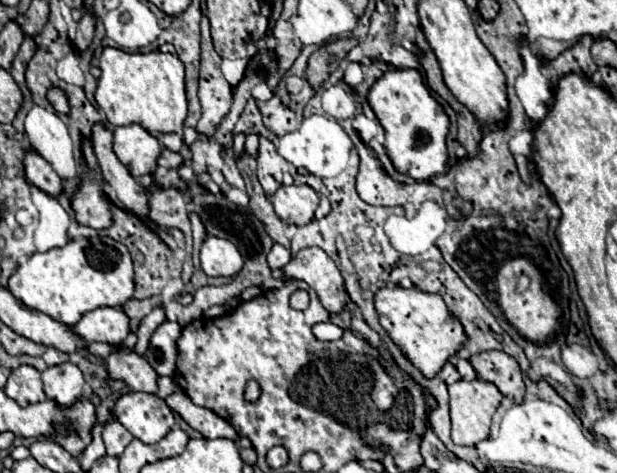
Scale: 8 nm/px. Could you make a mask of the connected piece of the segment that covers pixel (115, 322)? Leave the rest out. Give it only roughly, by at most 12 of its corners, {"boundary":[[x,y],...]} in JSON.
{"boundary":[[98,308],[72,326],[86,342],[122,344],[122,308]]}

